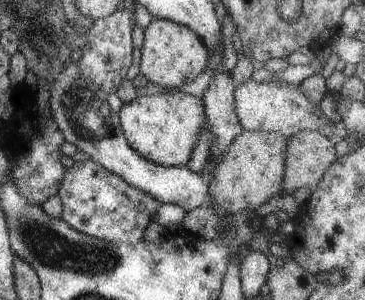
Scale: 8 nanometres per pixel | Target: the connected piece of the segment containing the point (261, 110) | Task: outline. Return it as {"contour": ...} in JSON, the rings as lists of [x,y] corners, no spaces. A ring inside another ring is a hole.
{"contour":[[[248,79],[238,83],[234,90],[234,112],[242,126],[242,130],[258,132],[258,130],[275,130],[296,136],[300,130],[318,130],[322,135],[332,136],[336,122],[325,115],[322,110],[322,100],[317,104],[310,101],[304,94],[301,84],[281,84],[275,80],[270,82],[256,82]]]}

